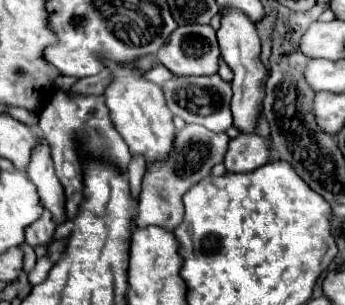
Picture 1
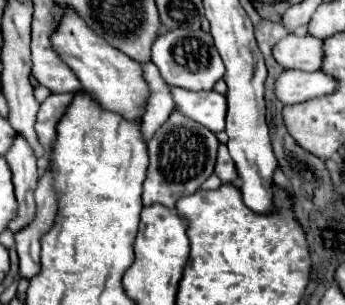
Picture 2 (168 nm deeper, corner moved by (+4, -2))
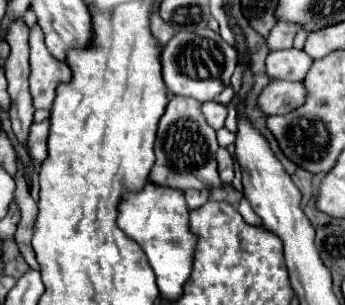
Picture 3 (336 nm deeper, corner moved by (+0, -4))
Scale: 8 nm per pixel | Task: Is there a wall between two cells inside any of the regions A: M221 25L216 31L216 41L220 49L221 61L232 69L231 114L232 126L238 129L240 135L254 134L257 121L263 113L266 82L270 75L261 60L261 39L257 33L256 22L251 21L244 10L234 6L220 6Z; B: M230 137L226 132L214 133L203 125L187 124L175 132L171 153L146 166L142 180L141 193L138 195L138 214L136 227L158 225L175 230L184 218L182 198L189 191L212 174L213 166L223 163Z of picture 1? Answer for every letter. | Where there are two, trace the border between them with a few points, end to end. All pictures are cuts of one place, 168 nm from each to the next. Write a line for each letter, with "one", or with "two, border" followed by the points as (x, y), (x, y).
A: one
B: one

